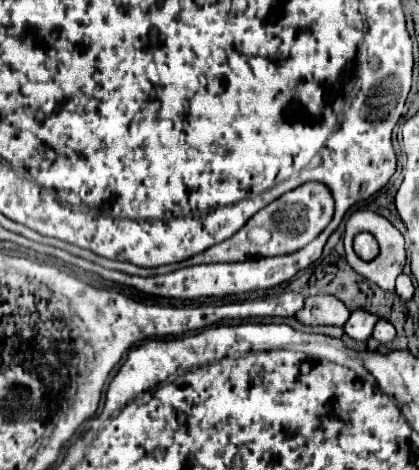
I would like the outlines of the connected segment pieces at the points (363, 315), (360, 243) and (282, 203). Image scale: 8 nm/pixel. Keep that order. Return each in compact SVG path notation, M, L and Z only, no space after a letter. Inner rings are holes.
M356 310L350 314L348 322L344 324L344 332L346 332L346 336L350 336L356 342L366 342L372 336L376 322L378 320L374 314L368 314L366 310Z
M362 232L362 234L358 234L358 236L354 238L354 250L356 250L356 254L358 254L362 260L372 260L372 258L376 258L376 254L380 252L376 238L374 238L372 234L368 234L368 232Z
M306 182L304 186L292 192L286 192L284 196L268 204L264 210L260 210L256 216L252 216L232 238L208 248L204 254L196 254L180 262L178 268L186 268L192 264L212 264L212 262L244 262L244 260L254 260L254 258L296 252L304 248L308 242L312 242L330 224L332 216L334 216L334 198L330 190L320 182ZM252 230L260 230L258 242L250 238Z

